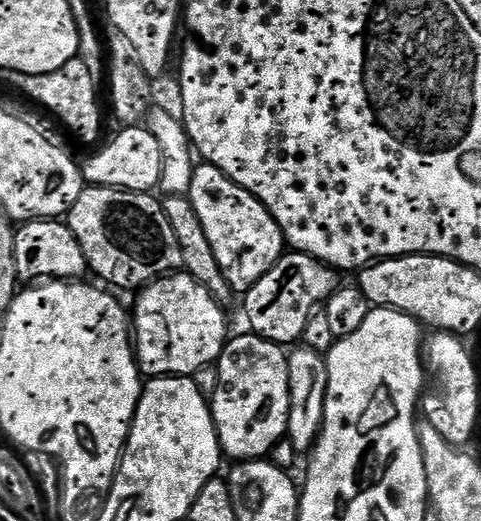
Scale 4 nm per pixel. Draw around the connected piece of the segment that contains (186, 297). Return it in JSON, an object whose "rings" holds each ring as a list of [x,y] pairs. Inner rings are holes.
{"rings":[[[173,272],[149,282],[135,298],[136,307],[130,310],[130,330],[134,335],[134,353],[141,375],[149,379],[195,376],[202,368],[220,361],[220,353],[230,337],[228,318],[224,315],[225,307],[205,286],[198,284],[198,280],[191,278],[187,272]]]}

